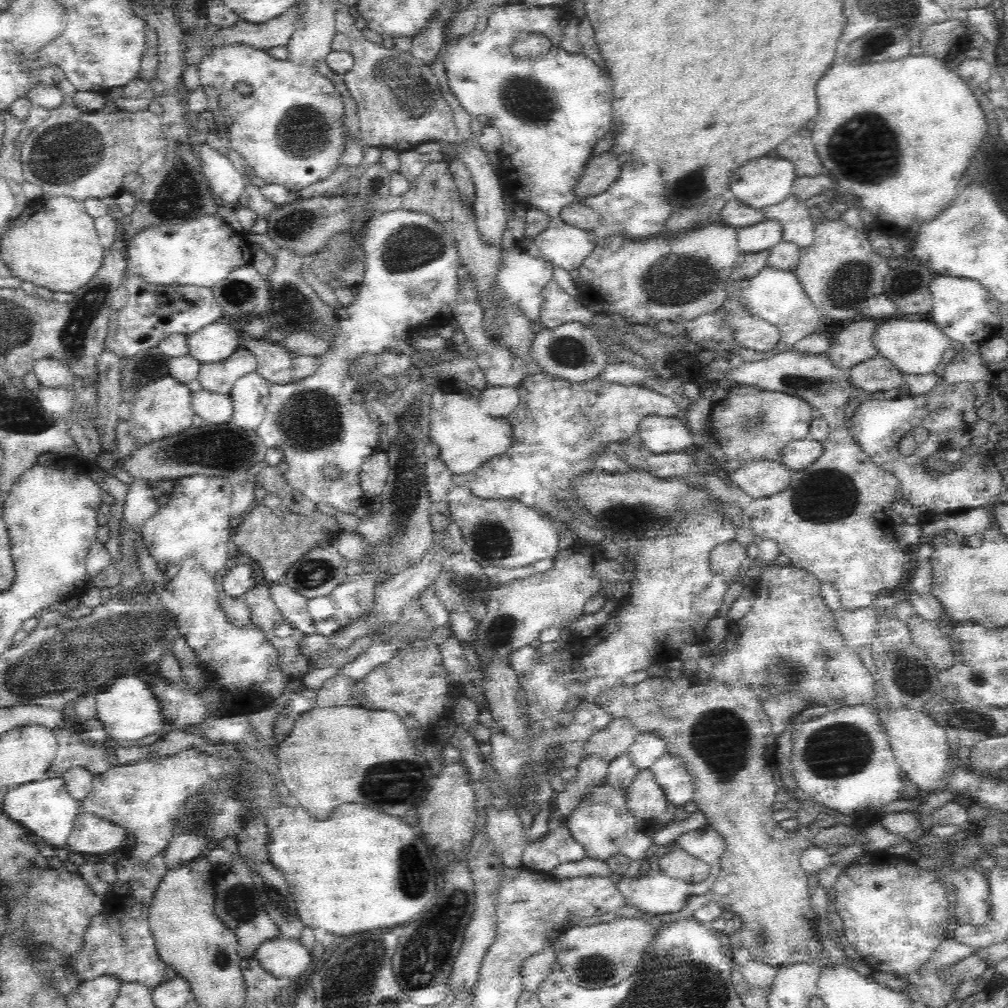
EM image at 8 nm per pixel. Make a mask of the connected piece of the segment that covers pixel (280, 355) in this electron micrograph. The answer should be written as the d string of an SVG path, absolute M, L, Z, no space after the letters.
M241 334L240 347L250 350L257 360L256 372L269 383L282 384L293 381L292 358L284 346L269 339L258 340Z

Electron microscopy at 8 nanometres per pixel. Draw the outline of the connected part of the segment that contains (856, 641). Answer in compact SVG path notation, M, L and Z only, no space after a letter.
M821 583L821 596L833 612L837 629L842 633L849 649L860 654L869 648L878 632L878 611L874 607L848 610L842 606L838 590L832 583Z

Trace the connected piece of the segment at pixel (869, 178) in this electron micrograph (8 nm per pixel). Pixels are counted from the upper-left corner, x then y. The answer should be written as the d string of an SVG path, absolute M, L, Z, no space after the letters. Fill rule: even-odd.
M906 56L904 60L890 60L890 62L874 62L874 64L856 64L850 60L842 60L834 64L818 82L816 94L818 94L818 116L814 118L814 130L812 130L812 142L816 152L822 161L824 168L828 168L832 180L836 180L835 188L844 192L852 192L860 198L862 208L870 210L870 214L876 218L875 222L886 222L898 228L909 228L912 222L926 222L936 218L942 210L954 200L956 186L966 172L972 154L978 150L982 138L986 136L988 122L984 118L984 111L976 97L973 89L966 84L955 71L944 66L942 60L932 56Z

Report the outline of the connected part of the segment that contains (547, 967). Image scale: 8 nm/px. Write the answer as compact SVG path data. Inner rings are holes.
M552 947L530 956L524 962L521 971L523 990L537 993L542 981L547 978L556 962L557 958Z

